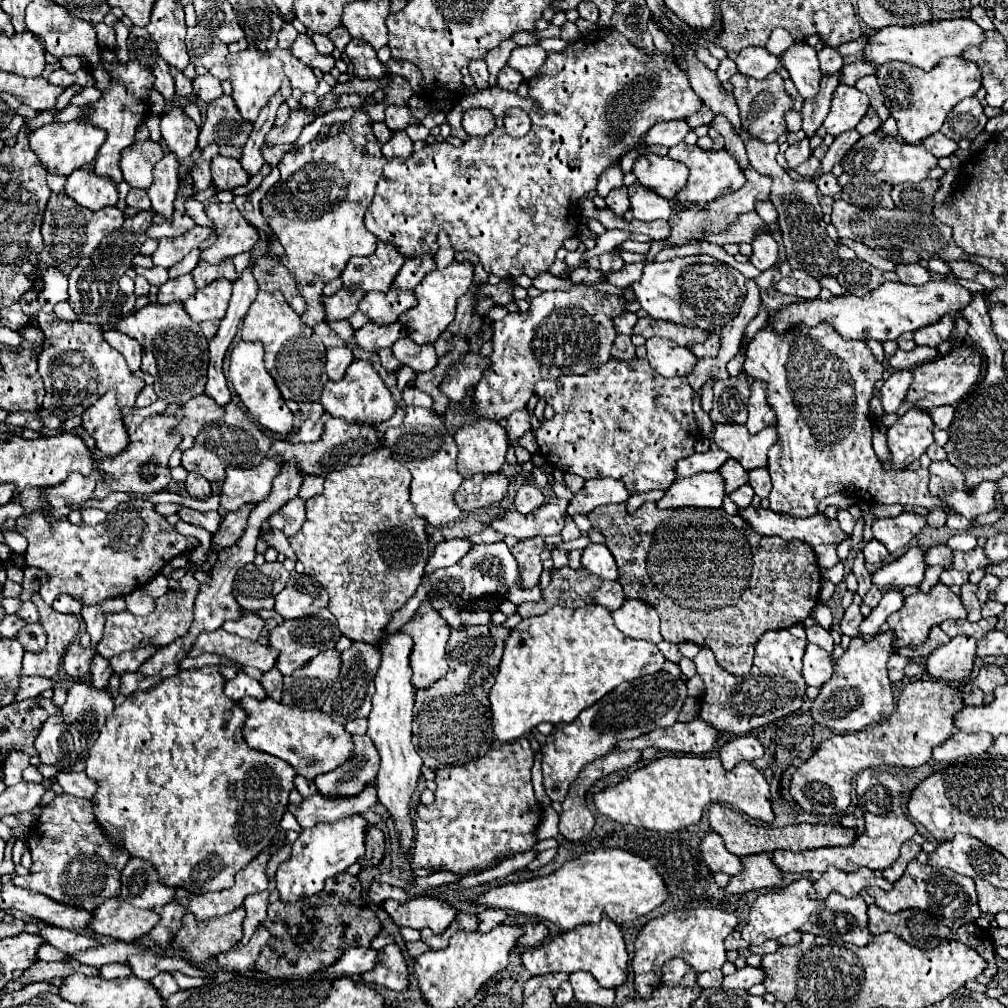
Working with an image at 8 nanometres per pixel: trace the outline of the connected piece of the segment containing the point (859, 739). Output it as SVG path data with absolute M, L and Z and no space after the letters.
M913 681L909 683L889 719L883 723L871 725L857 733L835 735L827 741L821 741L817 751L801 763L791 775L789 793L793 801L807 813L833 815L843 813L851 801L853 779L867 767L879 765L897 765L897 767L919 767L931 759L933 747L943 743L953 735L953 715L965 705L983 705L983 693L971 691L963 693L949 687L945 681Z

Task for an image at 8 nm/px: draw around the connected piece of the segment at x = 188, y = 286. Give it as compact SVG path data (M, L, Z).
M181 275L173 281L167 281L159 287L159 293L157 293L157 303L161 305L167 305L167 303L183 303L185 299L189 299L191 295L195 293L195 285L193 285L193 279L191 275Z

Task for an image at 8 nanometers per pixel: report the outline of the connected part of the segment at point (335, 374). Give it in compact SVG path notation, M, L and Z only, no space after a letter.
M331 347L327 349L327 375L331 381L339 381L345 375L345 369L353 361L353 353L349 347Z

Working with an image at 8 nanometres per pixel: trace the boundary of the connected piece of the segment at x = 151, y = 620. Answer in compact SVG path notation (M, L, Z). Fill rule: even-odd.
M187 573L179 581L177 589L167 591L163 597L155 601L155 609L147 617L137 617L129 611L105 613L105 633L103 633L103 641L97 645L97 653L105 659L111 659L117 653L135 651L137 647L145 647L145 645L165 647L173 643L177 637L183 637L193 623L193 603L197 591L199 591L199 581L193 577L193 573Z

